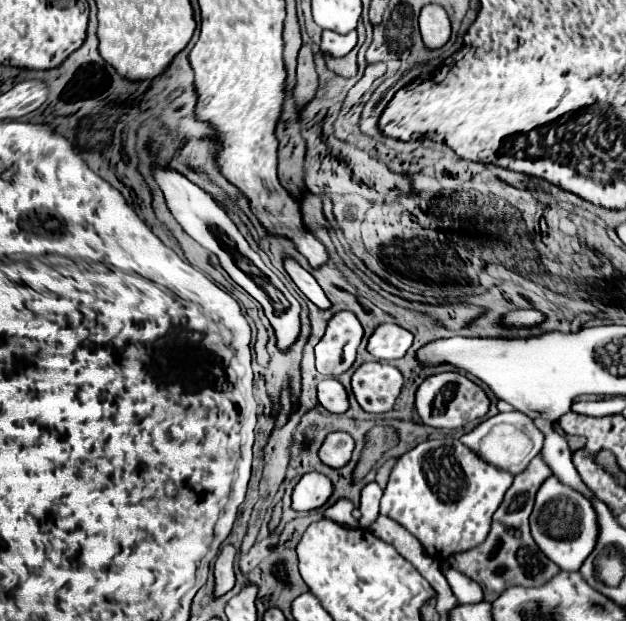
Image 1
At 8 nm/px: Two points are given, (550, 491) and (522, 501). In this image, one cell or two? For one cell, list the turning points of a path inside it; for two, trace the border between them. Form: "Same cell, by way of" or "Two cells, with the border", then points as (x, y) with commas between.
Two cells, with the border (552, 475), (541, 484), (539, 491), (536, 493), (534, 508), (530, 515), (530, 533), (537, 546), (541, 549), (541, 552), (543, 552)

